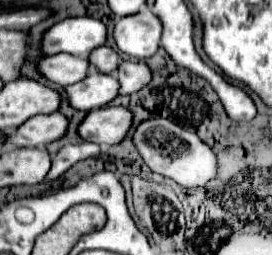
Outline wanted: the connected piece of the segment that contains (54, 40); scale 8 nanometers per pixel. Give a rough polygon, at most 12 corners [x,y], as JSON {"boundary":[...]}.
{"boundary":[[68,17],[44,31],[44,55],[88,57],[106,43],[92,17]]}

